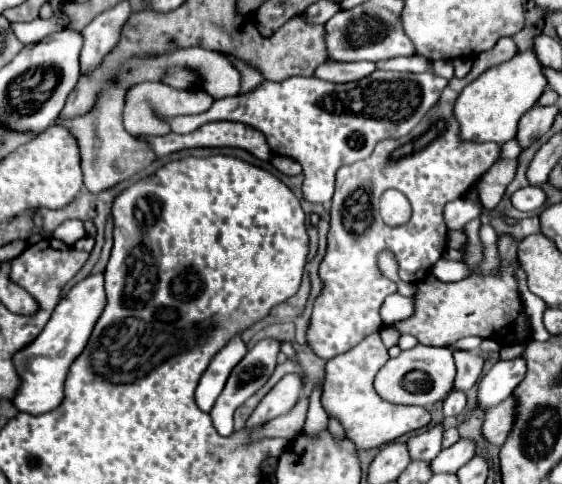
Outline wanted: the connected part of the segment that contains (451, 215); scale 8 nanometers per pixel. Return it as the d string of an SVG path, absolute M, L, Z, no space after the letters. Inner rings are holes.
M468 198L452 200L444 210L444 220L448 230L464 230L464 226L480 216L480 206Z

